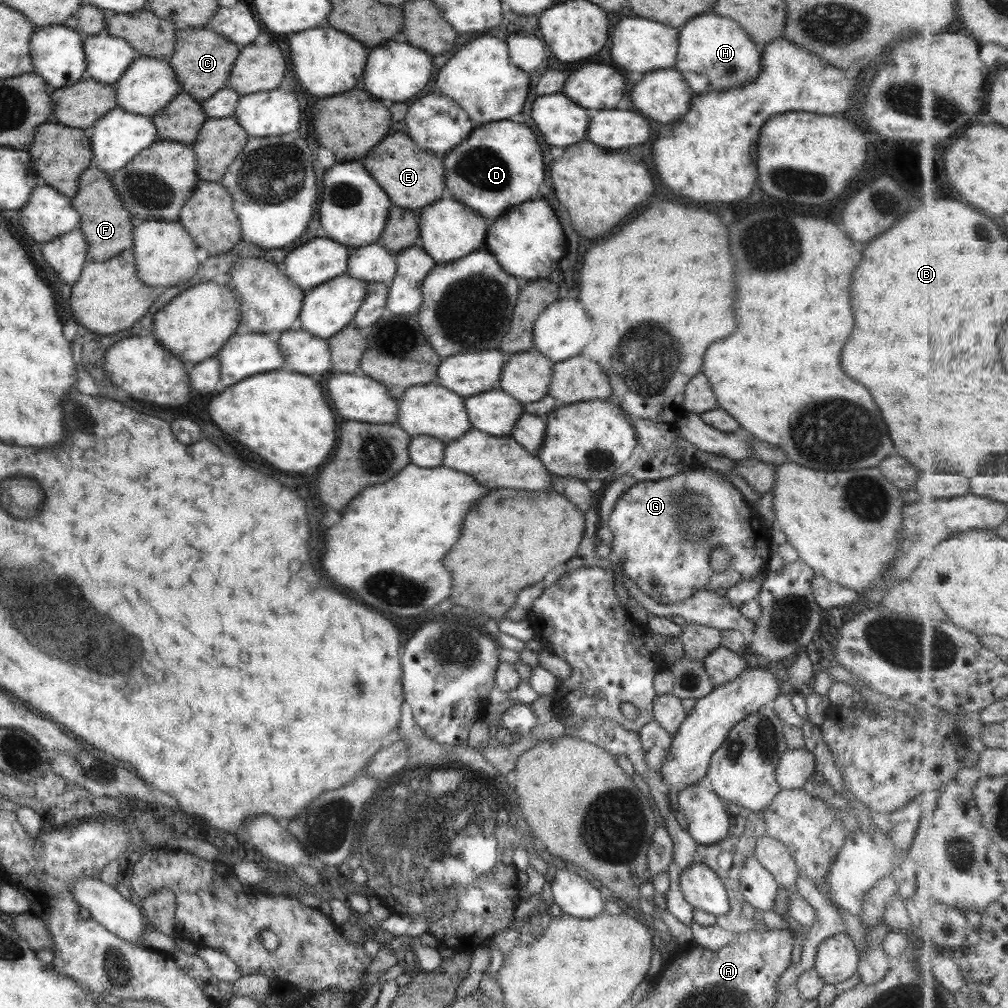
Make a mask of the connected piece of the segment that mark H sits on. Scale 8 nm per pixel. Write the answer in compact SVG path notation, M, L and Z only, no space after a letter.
M709 12L692 16L678 29L678 47L673 68L681 74L688 87L696 93L710 93L740 87L754 76L760 66L761 51L733 20Z

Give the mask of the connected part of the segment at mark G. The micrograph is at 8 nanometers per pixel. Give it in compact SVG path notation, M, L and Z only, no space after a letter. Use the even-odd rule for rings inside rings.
M695 467L664 479L635 483L617 499L604 527L613 535L610 549L621 562L620 568L645 596L659 604L679 602L701 589L724 595L730 586L768 572L771 539L763 521L731 483L706 467ZM716 546L724 548L731 556L732 561L725 572L713 572L709 566L710 550Z

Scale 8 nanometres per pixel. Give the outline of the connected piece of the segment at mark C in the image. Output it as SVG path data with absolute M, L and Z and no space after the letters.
M178 26L174 33L173 52L167 63L173 71L179 93L188 94L196 102L202 102L227 86L228 76L237 55L238 48L235 44L208 27Z

